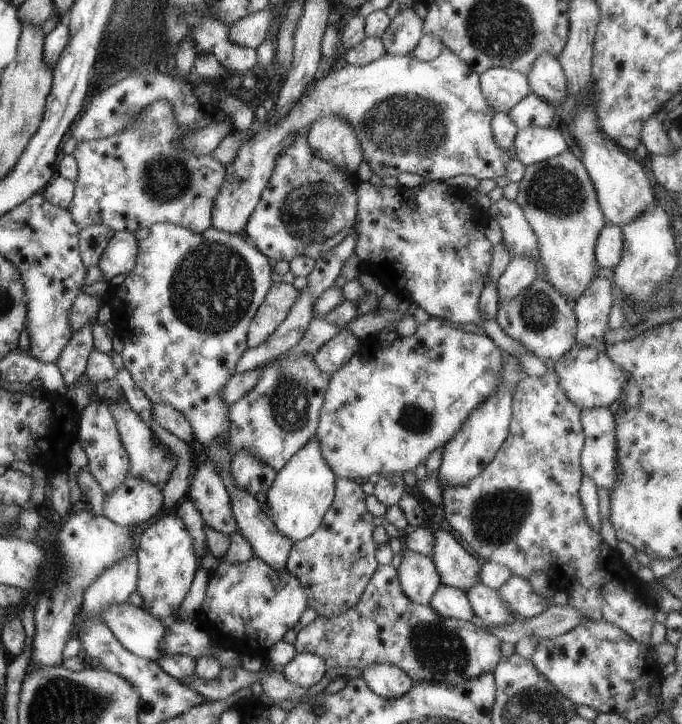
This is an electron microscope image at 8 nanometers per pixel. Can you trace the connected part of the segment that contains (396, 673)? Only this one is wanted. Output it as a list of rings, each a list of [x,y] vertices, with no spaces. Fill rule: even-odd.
[[[373,664],[361,670],[360,677],[371,692],[385,699],[393,699],[405,694],[413,681],[397,666],[391,664]]]

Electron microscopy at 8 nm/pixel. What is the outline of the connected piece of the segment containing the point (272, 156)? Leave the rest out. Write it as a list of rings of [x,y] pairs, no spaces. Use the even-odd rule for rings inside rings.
[[[445,46],[443,50],[430,61],[419,61],[411,55],[392,55],[389,53],[383,53],[377,60],[373,62],[369,62],[369,64],[363,66],[355,66],[355,65],[345,65],[339,70],[335,70],[335,72],[329,72],[327,76],[321,77],[319,80],[314,80],[313,86],[311,88],[303,89],[301,92],[301,96],[299,96],[299,100],[293,104],[293,108],[277,122],[277,124],[269,124],[269,122],[263,123],[259,126],[258,130],[255,133],[246,132],[247,138],[241,142],[241,146],[239,146],[239,150],[235,152],[235,158],[233,158],[233,162],[231,164],[227,164],[225,166],[225,178],[223,178],[223,184],[219,186],[219,192],[215,194],[215,198],[213,198],[213,208],[211,208],[211,218],[210,218],[210,226],[221,230],[223,232],[227,232],[229,234],[242,234],[243,227],[247,224],[247,220],[249,218],[249,214],[253,212],[253,208],[255,208],[255,204],[257,204],[259,200],[259,196],[265,185],[267,184],[267,180],[269,175],[273,172],[273,167],[275,166],[275,159],[277,158],[277,154],[281,154],[289,144],[291,144],[291,136],[293,134],[301,134],[301,136],[307,136],[307,132],[309,132],[309,128],[311,128],[311,124],[315,122],[315,120],[319,120],[321,116],[339,116],[339,118],[343,118],[343,120],[347,120],[349,124],[351,124],[351,128],[355,131],[355,136],[357,136],[357,140],[359,140],[359,144],[361,145],[362,150],[362,161],[365,164],[369,164],[369,168],[371,168],[371,172],[375,173],[379,178],[383,178],[383,176],[397,176],[401,174],[401,172],[411,172],[412,174],[417,174],[421,176],[424,181],[439,181],[446,180],[447,178],[453,178],[453,176],[472,176],[477,180],[483,179],[491,179],[493,180],[499,176],[505,176],[505,163],[513,158],[511,151],[501,150],[497,144],[495,144],[495,140],[493,140],[492,132],[490,130],[490,120],[493,118],[494,110],[487,106],[483,95],[481,94],[479,88],[479,75],[475,74],[465,64],[465,62],[461,62],[453,52],[449,52]]]

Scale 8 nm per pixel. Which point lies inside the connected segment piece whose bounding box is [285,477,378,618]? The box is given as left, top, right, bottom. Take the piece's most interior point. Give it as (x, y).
(333, 565)

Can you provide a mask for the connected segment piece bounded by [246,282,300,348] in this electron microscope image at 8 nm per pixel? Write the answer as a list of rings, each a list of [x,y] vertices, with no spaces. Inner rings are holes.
[[[272,282],[263,302],[257,307],[248,324],[247,347],[259,346],[287,316],[300,290],[291,284]]]

